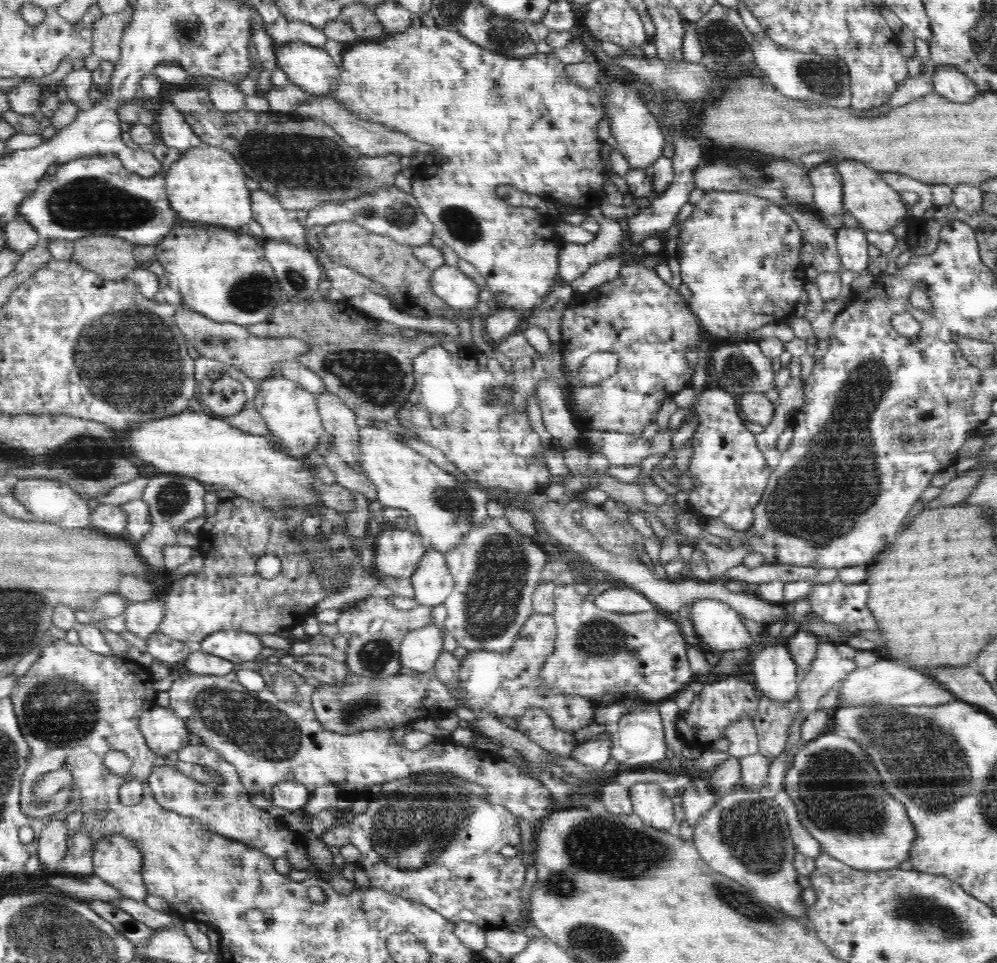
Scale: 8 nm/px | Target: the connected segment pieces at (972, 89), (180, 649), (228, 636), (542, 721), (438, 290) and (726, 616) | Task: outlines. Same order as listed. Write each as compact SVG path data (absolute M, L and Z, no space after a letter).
M951 66L936 67L931 81L933 92L946 98L949 102L960 104L972 102L980 92L975 82Z
M157 630L152 632L146 640L147 652L152 655L154 661L164 663L169 668L177 663L183 664L190 656L190 643L172 640Z
M222 630L208 634L201 643L204 653L224 658L232 663L256 661L260 654L266 652L261 638L257 634L236 630Z
M528 708L525 714L516 720L518 732L524 733L544 750L554 752L557 756L568 756L578 745L574 732L556 730L548 713L544 713L541 708Z
M444 264L431 276L432 292L452 309L471 310L478 300L478 285L458 267Z
M699 599L690 604L690 621L708 647L725 653L754 646L741 616L728 604L713 599Z

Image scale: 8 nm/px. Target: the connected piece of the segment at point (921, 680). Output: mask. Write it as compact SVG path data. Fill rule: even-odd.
M882 656L876 664L868 668L856 667L841 682L839 693L837 694L837 706L868 706L868 704L892 704L892 706L910 706L910 704L928 704L928 706L938 706L952 702L956 694L950 694L944 690L938 682L932 678L926 678L924 674L900 666L892 660L882 660Z

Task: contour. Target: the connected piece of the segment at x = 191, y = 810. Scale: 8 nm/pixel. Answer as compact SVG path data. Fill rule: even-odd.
M188 744L177 753L179 760L203 766L223 776L221 778L223 783L219 787L208 787L194 778L186 777L174 764L156 767L149 776L149 789L155 801L164 810L191 816L199 820L208 830L257 848L274 859L285 857L286 860L290 860L292 870L311 870L305 853L307 848L305 834L289 830L282 818L272 817L268 811L252 805L250 794L241 785L239 774L233 764L226 762L216 751L203 744Z

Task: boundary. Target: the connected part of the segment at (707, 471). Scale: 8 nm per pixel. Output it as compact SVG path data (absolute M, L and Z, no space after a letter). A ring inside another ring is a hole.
M687 387L676 399L679 406L691 409L700 419L692 438L693 454L687 471L696 487L682 498L701 518L717 518L732 530L748 530L753 523L753 508L760 502L773 472L766 465L755 434L746 429L744 418L738 415L736 400L723 389L707 388L699 394Z

